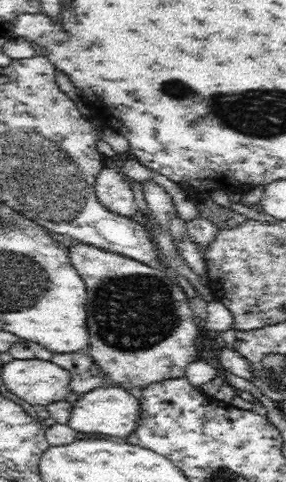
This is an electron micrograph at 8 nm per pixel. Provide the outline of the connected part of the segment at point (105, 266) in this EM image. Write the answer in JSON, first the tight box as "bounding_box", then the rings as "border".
{"bounding_box":[68,243,202,391],"border":[[[87,243],[72,244],[68,250],[68,257],[87,286],[91,346],[86,351],[93,357],[97,367],[105,373],[105,378],[113,380],[113,385],[129,391],[131,388],[144,389],[160,380],[186,376],[188,364],[200,358],[197,336],[202,327],[189,307],[188,296],[178,282],[167,275],[164,268],[151,267],[128,256]]]}

